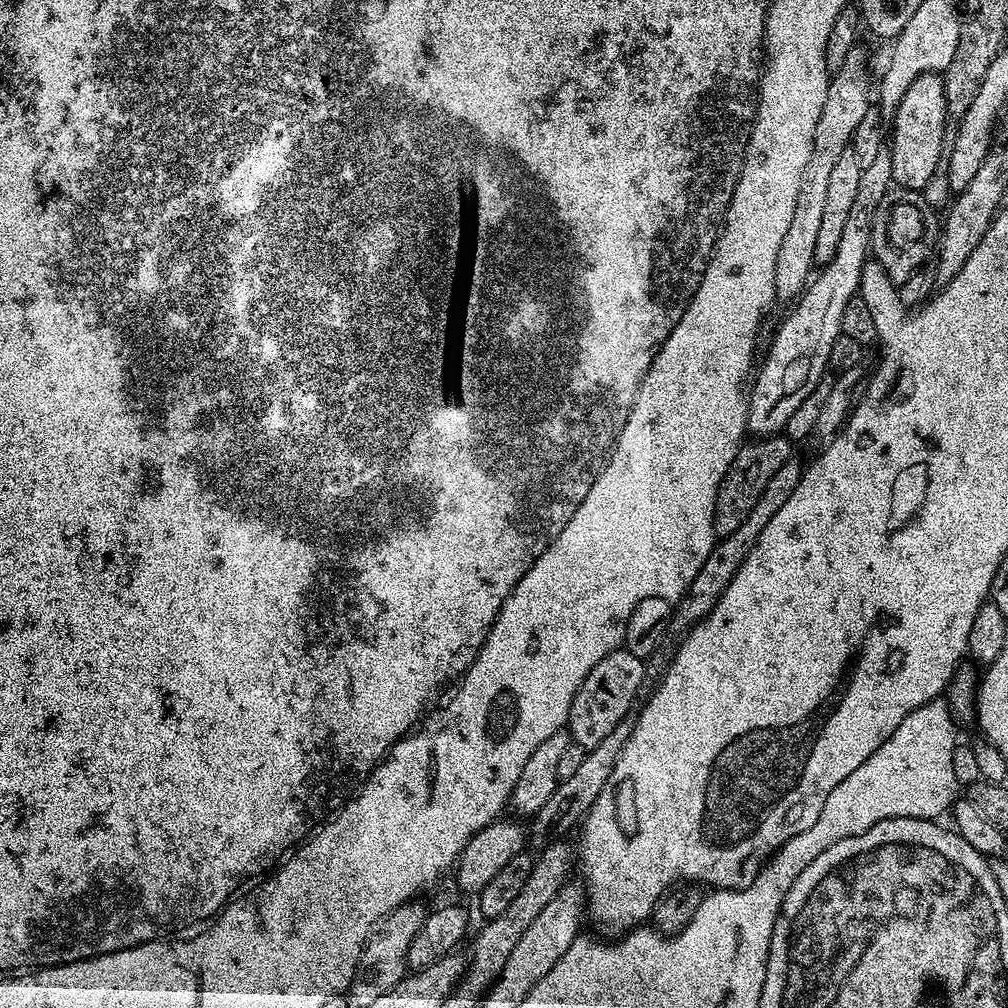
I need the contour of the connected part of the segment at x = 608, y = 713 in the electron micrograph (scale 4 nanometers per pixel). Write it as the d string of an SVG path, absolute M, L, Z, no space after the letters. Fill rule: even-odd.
M621 646L615 652L606 654L582 682L574 694L574 702L568 711L566 730L572 736L572 742L579 748L589 750L598 746L618 723L630 716L632 703L644 684L645 661L639 656L630 654Z

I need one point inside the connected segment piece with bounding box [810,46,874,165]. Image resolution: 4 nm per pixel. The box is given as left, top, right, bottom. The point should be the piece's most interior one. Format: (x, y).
(847, 99)

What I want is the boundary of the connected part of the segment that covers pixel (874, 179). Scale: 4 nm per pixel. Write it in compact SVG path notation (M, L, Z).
M885 150L878 154L878 158L874 158L874 162L870 162L870 166L862 168L862 178L858 178L858 191L850 206L850 215L846 217L846 226L842 226L842 238L838 241L838 250L834 250L834 258L830 258L830 262L819 269L820 277L816 276L791 305L792 313L781 322L780 329L777 330L776 337L773 338L772 345L768 348L768 357L765 358L764 365L761 368L759 365L751 381L748 397L748 432L753 437L763 438L783 433L790 416L794 414L803 400L815 391L820 380L825 378L824 367L827 366L828 359L831 358L832 351L836 348L836 339L839 341L842 336L840 330L842 313L850 301L857 299L862 270L870 260L872 219L876 216L882 198L886 198L893 184L892 154L891 151Z

